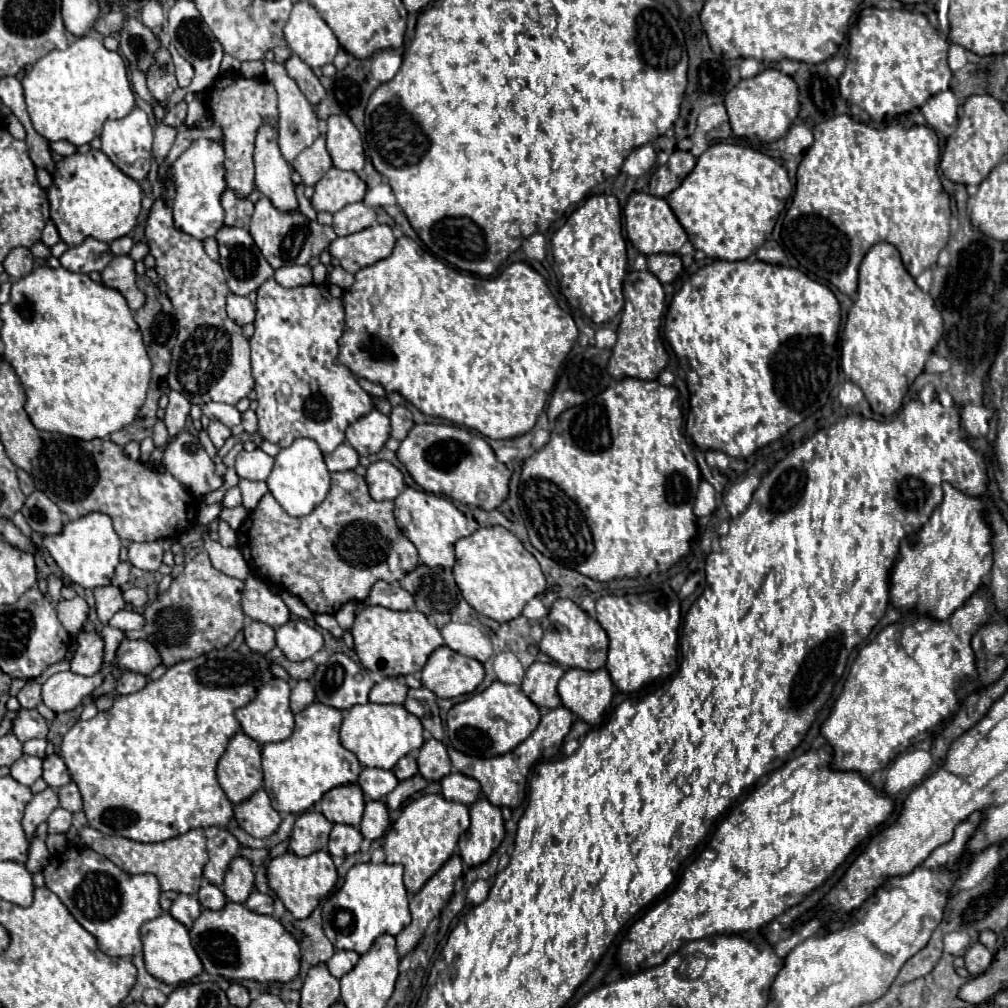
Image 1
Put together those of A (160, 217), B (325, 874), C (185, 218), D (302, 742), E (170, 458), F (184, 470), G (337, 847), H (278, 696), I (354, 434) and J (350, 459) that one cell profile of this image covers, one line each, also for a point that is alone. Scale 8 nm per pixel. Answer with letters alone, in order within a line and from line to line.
A
B
C
D
E F
G
H
I
J

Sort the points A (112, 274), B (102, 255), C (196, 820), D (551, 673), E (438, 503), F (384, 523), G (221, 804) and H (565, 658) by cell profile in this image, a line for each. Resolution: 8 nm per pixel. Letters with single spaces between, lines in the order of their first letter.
A
B
C G
D
E
F
H

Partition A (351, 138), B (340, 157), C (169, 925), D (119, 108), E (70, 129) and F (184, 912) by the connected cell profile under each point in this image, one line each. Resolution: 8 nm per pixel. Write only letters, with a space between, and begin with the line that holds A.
A B
C
D E
F

